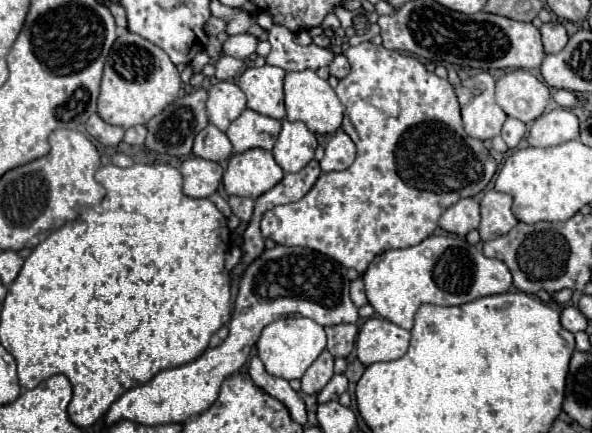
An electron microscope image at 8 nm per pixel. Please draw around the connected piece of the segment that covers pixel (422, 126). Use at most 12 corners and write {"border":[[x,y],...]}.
{"border":[[349,47],[357,145],[261,233],[363,275],[497,163],[453,85]]}

